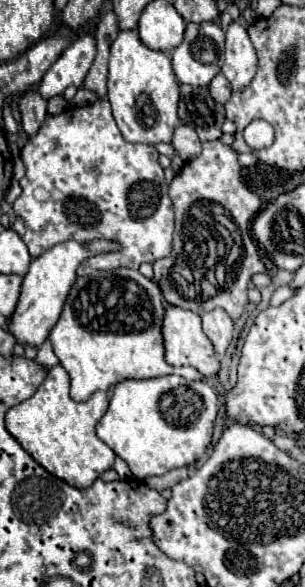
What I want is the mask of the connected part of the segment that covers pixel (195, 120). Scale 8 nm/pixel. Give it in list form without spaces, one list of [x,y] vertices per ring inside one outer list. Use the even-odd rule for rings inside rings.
[[[182,84],[180,94],[184,94],[184,98],[180,100],[180,108],[178,108],[180,120],[184,124],[192,124],[202,142],[220,138],[222,136],[220,126],[226,120],[224,106],[222,106],[222,114],[218,114],[208,88],[194,88],[194,86]],[[204,96],[208,96],[210,102]]]

